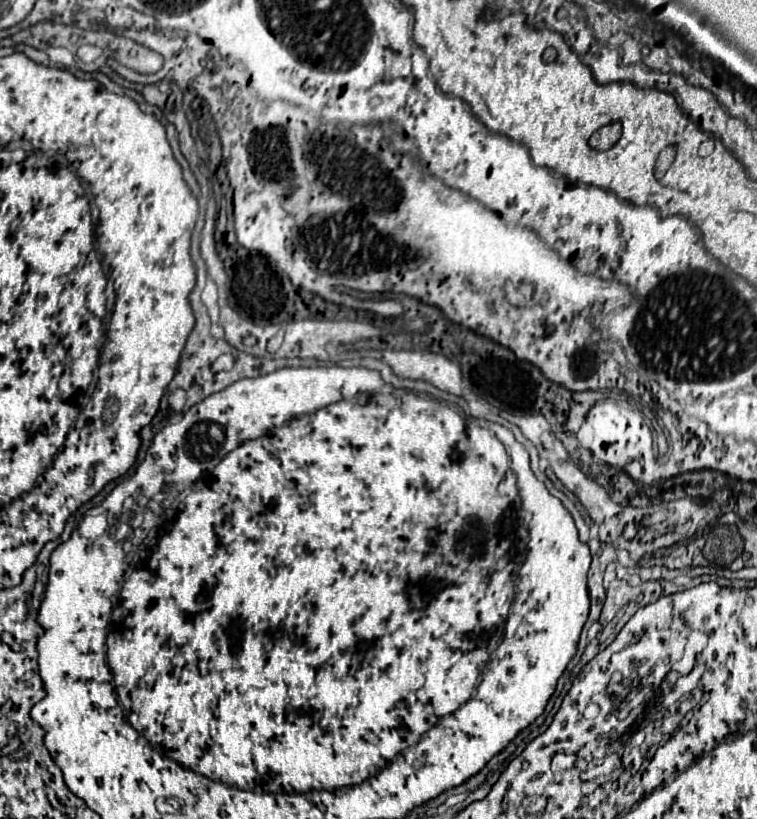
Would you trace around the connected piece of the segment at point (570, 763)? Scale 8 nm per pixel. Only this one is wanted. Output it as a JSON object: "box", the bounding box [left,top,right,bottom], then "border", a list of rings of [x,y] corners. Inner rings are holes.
{"box":[551,754,577,772],"border":[[[554,754],[551,761],[551,770],[553,772],[562,772],[575,766],[577,754]]]}

